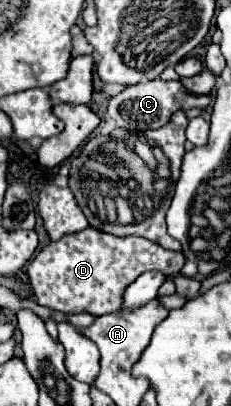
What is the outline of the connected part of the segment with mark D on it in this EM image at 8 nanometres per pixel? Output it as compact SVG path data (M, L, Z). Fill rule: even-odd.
M87 227L79 233L63 235L59 241L51 241L27 267L27 275L31 281L31 287L35 291L35 299L41 305L47 305L55 311L63 313L77 313L77 311L91 311L95 315L113 313L119 309L121 293L125 285L135 281L143 271L161 271L165 277L175 277L181 267L185 265L183 253L167 251L161 245L145 239L145 237L115 237L103 231L97 231L93 227Z

